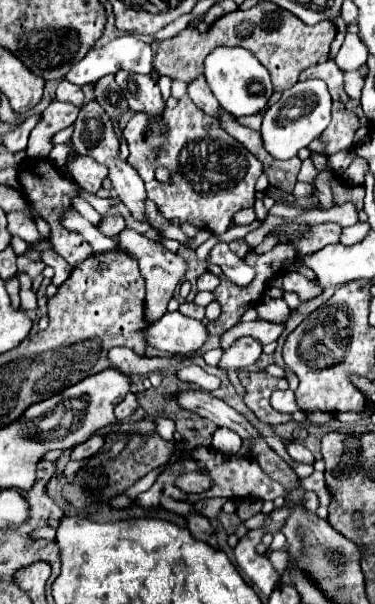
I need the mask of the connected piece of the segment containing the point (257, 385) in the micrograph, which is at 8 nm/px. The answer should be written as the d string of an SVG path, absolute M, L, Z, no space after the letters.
M241 370L239 380L247 390L245 404L255 412L255 416L261 422L275 426L275 424L285 424L291 420L289 414L281 414L281 412L273 410L269 404L269 396L275 388L281 388L281 390L287 388L285 378L273 378L263 370Z

